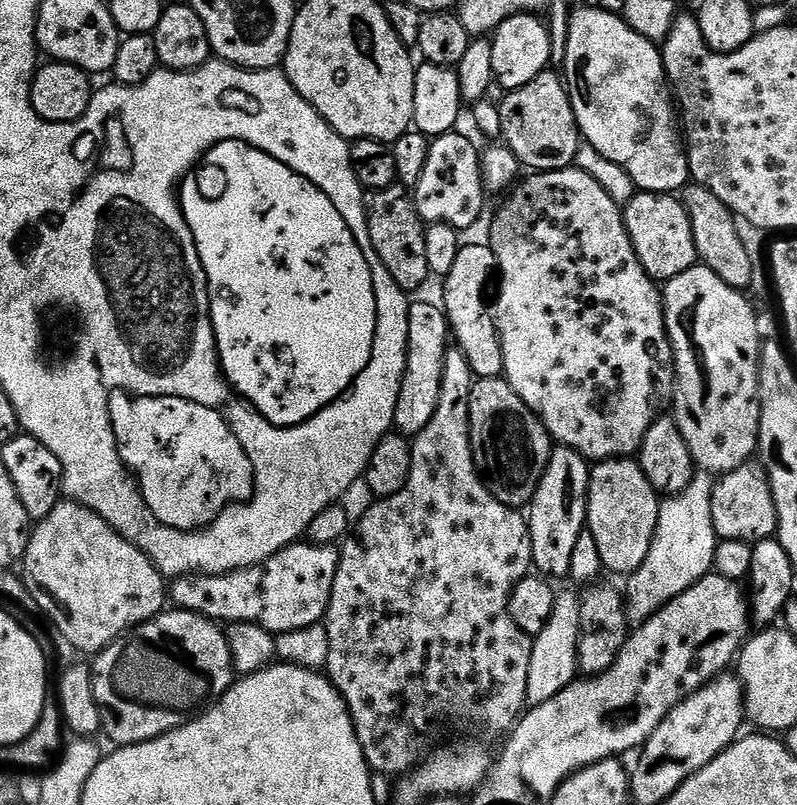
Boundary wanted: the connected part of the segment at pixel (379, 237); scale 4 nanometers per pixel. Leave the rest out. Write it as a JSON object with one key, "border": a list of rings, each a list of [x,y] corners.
{"border":[[[393,186],[369,191],[364,198],[364,207],[368,214],[370,242],[390,278],[394,278],[396,285],[405,290],[422,287],[424,279],[430,276],[424,237],[426,228],[416,212],[409,189]]]}

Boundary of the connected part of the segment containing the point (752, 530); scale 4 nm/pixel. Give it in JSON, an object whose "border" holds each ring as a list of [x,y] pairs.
{"border":[[[745,466],[723,473],[712,485],[712,517],[720,540],[757,542],[775,537],[778,532],[776,507],[768,477],[759,467]]]}

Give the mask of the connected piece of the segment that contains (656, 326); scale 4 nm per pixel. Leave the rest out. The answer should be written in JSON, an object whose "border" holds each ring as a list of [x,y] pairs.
{"border":[[[573,166],[570,168],[563,168],[557,172],[537,172],[529,175],[529,177],[529,180],[521,179],[519,183],[511,189],[510,195],[512,195],[512,197],[501,206],[500,213],[492,220],[492,240],[490,239],[490,247],[492,253],[496,255],[498,276],[500,272],[500,297],[496,300],[494,319],[496,322],[496,333],[500,335],[500,345],[502,346],[502,354],[504,355],[503,379],[507,380],[509,386],[514,390],[514,394],[518,394],[518,398],[522,398],[522,402],[526,402],[526,406],[529,410],[544,423],[544,429],[548,431],[549,436],[552,437],[557,445],[565,448],[572,448],[579,456],[583,456],[584,459],[589,462],[635,457],[640,451],[640,443],[644,440],[644,436],[648,432],[650,426],[661,415],[662,409],[660,409],[660,407],[662,407],[667,400],[669,403],[669,396],[673,391],[674,381],[676,379],[676,370],[672,358],[672,344],[668,340],[667,332],[664,331],[664,302],[661,289],[658,287],[657,281],[646,274],[646,270],[642,266],[642,262],[634,250],[632,239],[624,225],[624,213],[621,205],[616,204],[614,198],[610,198],[610,194],[606,194],[606,190],[602,190],[602,186],[598,186],[598,182],[594,182],[594,178],[590,178],[590,174],[586,174],[580,168]]]}

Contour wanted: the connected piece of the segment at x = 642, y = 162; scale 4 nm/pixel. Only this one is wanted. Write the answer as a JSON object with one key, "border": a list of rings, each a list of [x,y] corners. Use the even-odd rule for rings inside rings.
{"border":[[[595,6],[571,9],[568,17],[566,58],[562,65],[568,96],[572,98],[574,118],[587,147],[598,150],[602,158],[622,166],[641,192],[676,194],[689,183],[688,153],[678,127],[678,112],[664,73],[661,49],[631,28],[623,15]]]}

